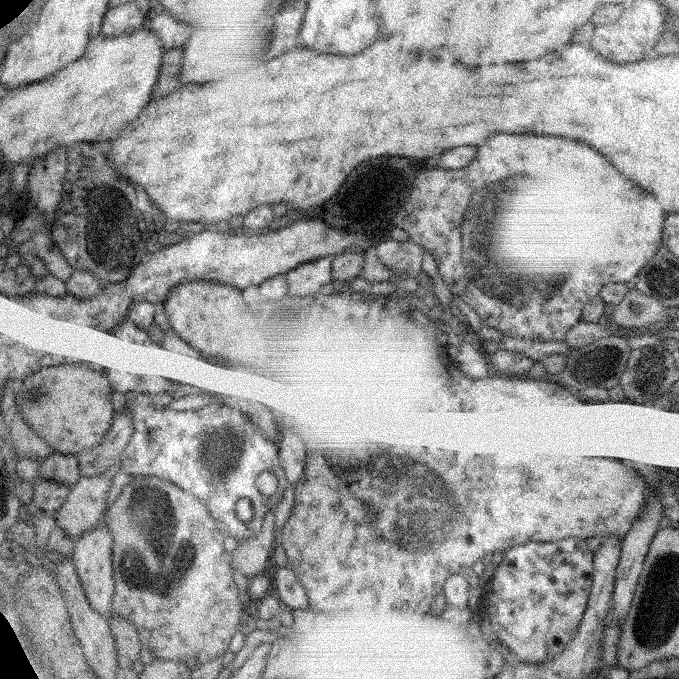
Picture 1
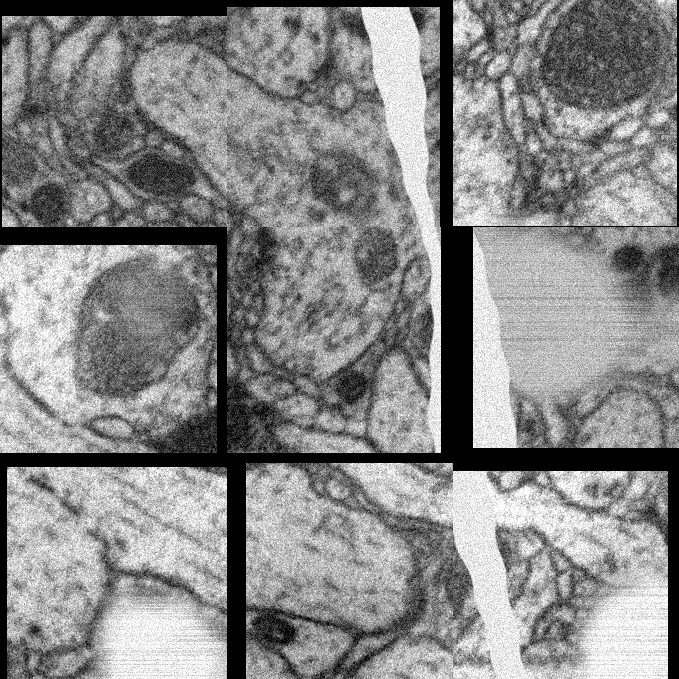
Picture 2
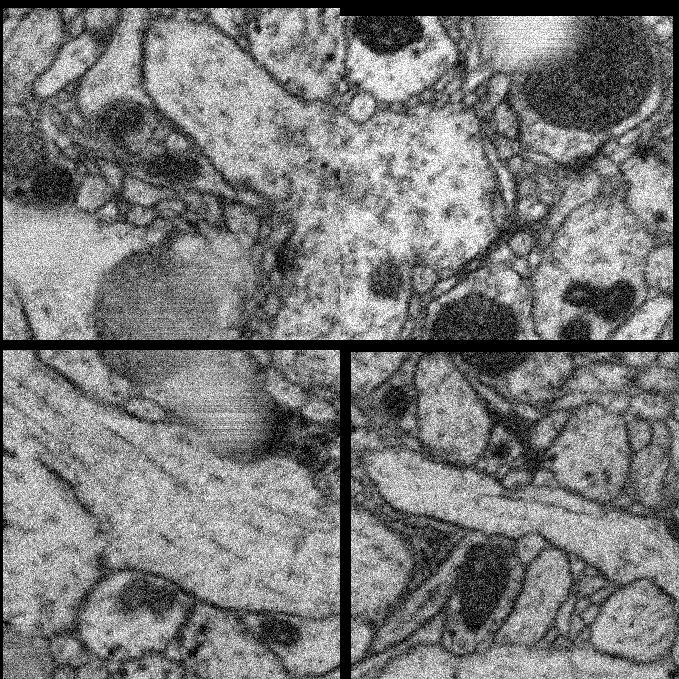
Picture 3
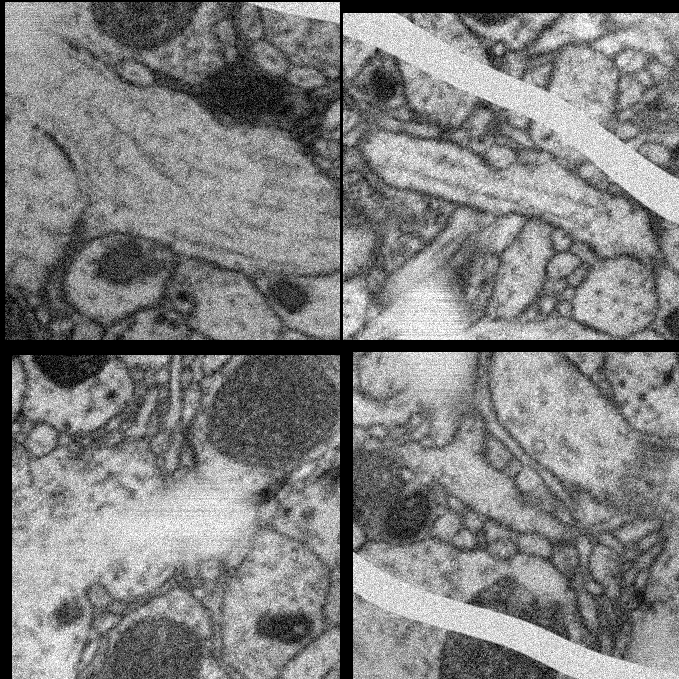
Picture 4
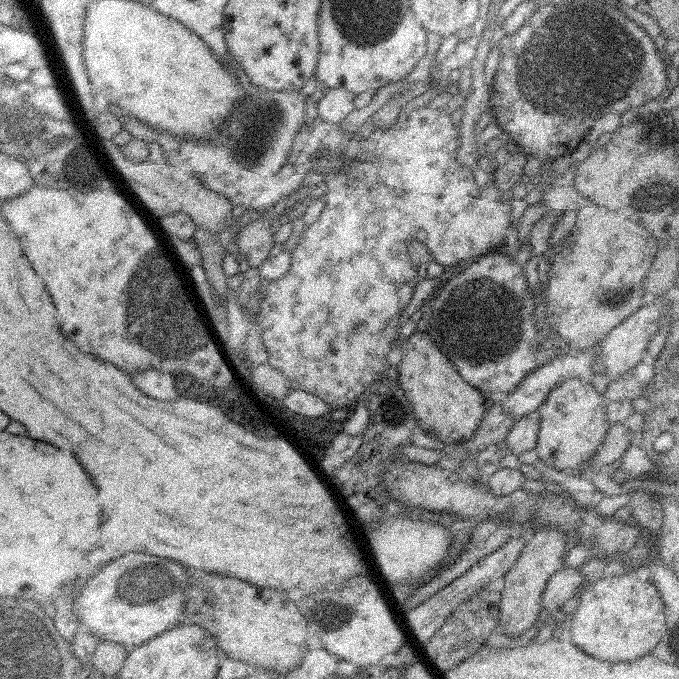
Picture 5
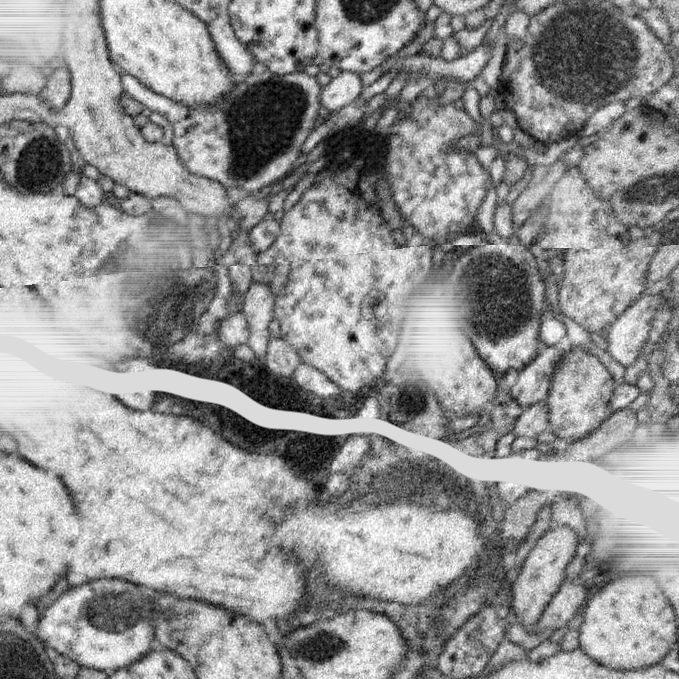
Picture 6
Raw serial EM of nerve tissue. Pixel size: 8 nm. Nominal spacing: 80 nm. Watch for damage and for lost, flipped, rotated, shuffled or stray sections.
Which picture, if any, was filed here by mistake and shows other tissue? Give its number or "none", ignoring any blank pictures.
none

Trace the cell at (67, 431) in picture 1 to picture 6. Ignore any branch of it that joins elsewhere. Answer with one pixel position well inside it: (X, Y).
(578, 403)

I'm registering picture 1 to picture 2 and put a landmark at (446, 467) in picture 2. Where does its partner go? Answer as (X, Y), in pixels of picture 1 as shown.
(184, 301)

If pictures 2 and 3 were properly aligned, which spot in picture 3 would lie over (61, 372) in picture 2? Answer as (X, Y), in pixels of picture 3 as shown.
(90, 360)

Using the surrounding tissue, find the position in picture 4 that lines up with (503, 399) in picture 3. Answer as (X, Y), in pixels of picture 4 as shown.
(501, 47)

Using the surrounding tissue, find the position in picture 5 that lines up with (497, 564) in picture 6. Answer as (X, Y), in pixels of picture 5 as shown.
(485, 559)

